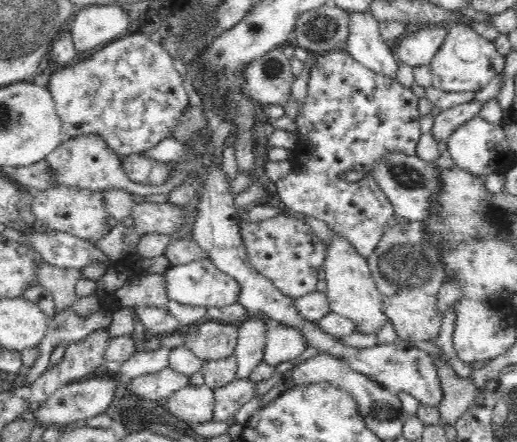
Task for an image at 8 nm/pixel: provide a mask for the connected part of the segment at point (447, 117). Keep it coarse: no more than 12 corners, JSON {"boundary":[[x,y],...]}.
{"boundary":[[471,100],[442,110],[434,119],[436,143],[448,141],[463,123],[478,116]]}

